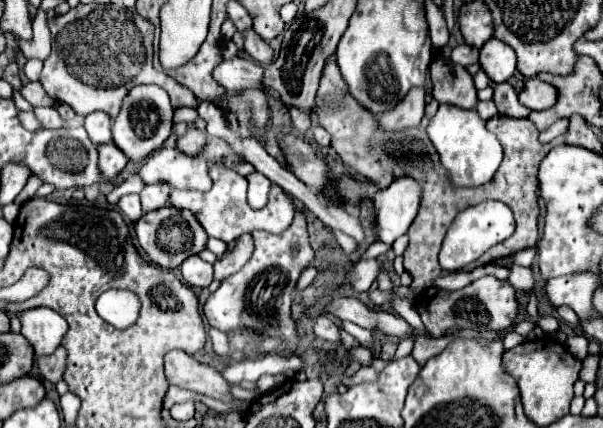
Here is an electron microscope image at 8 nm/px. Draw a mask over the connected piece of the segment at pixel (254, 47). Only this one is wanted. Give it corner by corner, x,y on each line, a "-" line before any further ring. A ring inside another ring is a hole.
246,30
244,32
244,50
256,60
256,62
264,62
270,64
274,58
274,50
270,48
268,42
264,42
254,30

